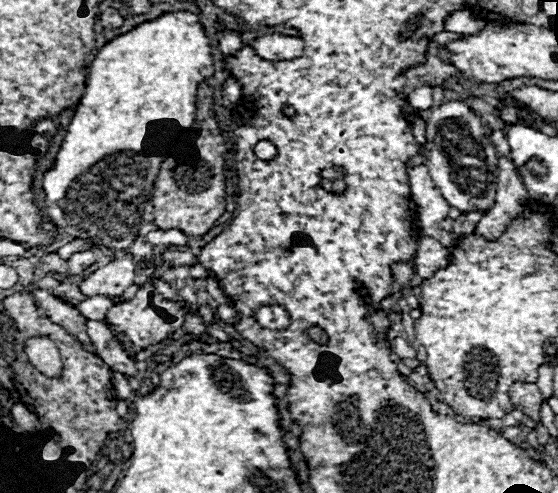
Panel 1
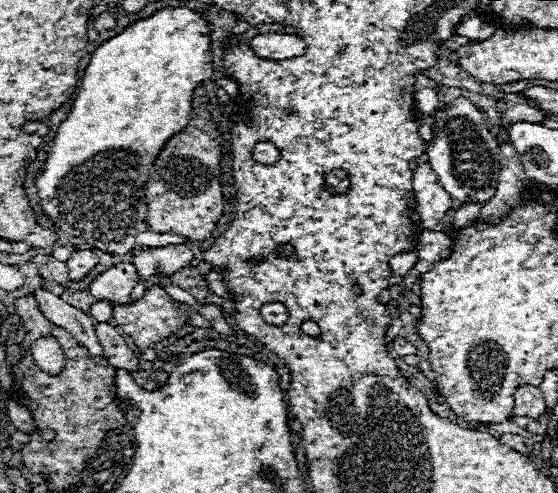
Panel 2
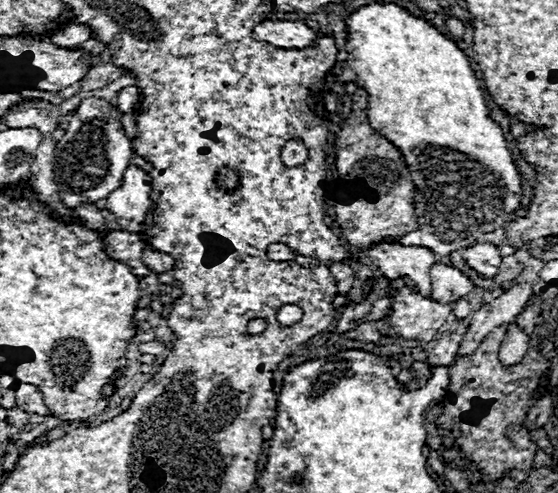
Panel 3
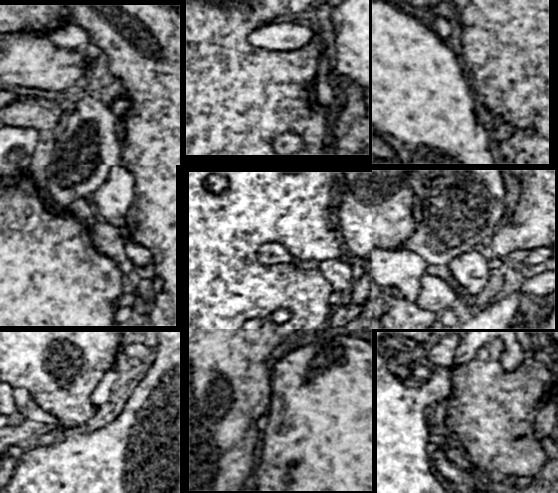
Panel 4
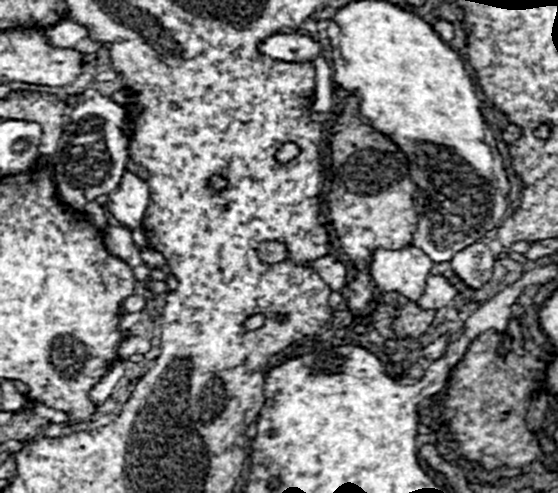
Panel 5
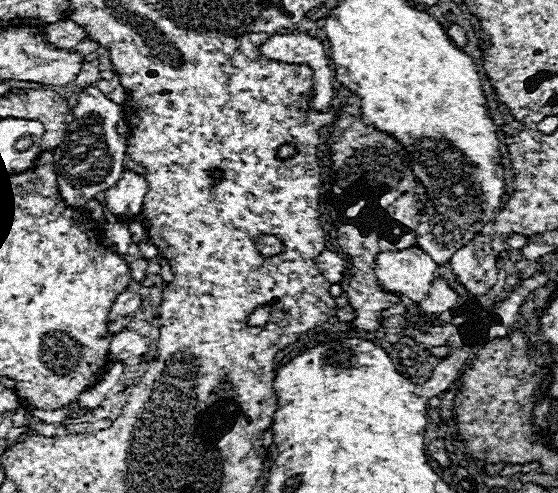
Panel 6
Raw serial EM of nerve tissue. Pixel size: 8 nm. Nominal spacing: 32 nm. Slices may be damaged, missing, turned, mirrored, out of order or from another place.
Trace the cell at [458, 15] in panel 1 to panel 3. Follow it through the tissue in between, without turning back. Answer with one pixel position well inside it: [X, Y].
[71, 36]

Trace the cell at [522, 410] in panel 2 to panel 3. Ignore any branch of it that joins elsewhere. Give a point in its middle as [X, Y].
[29, 399]

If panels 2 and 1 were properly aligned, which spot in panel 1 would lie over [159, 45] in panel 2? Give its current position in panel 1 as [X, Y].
[163, 45]

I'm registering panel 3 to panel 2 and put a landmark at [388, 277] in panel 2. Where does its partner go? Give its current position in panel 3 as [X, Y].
[175, 278]

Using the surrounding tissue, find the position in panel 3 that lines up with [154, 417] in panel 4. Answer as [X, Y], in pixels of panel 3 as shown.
[163, 414]

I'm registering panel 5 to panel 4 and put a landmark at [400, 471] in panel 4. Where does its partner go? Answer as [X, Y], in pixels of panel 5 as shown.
[388, 464]

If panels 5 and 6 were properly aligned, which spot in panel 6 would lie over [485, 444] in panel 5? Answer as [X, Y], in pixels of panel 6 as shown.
[489, 444]

